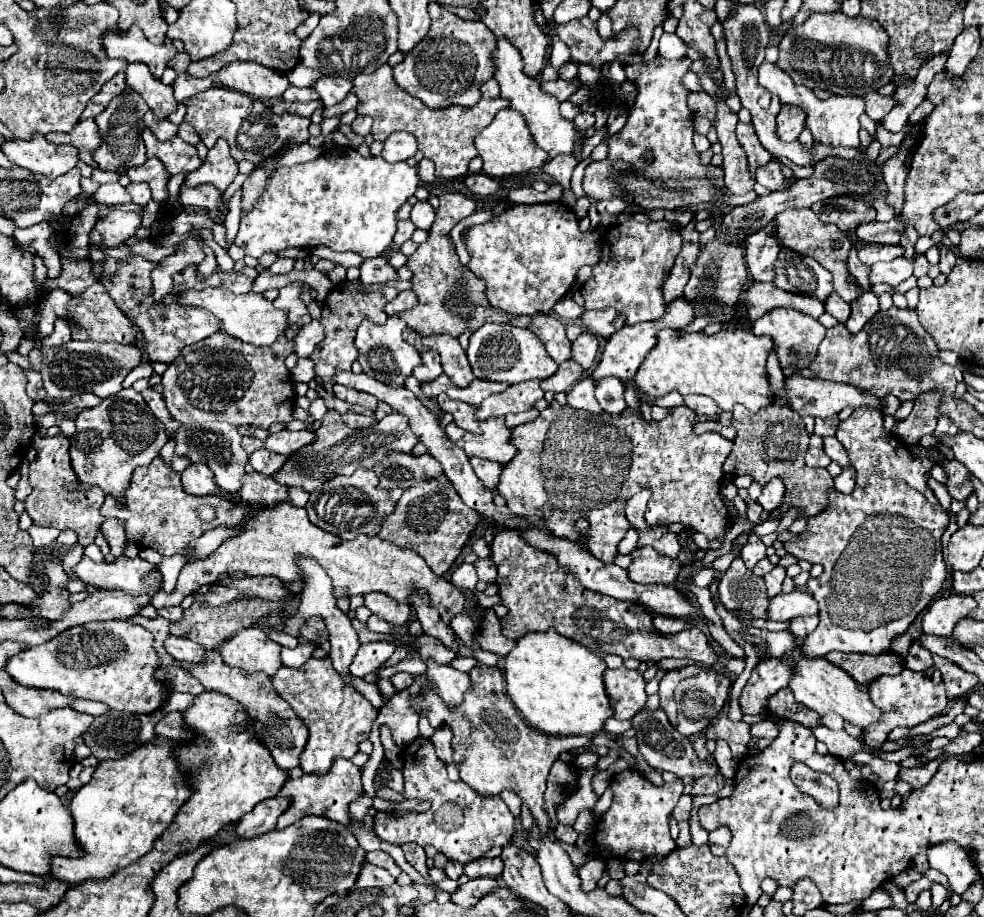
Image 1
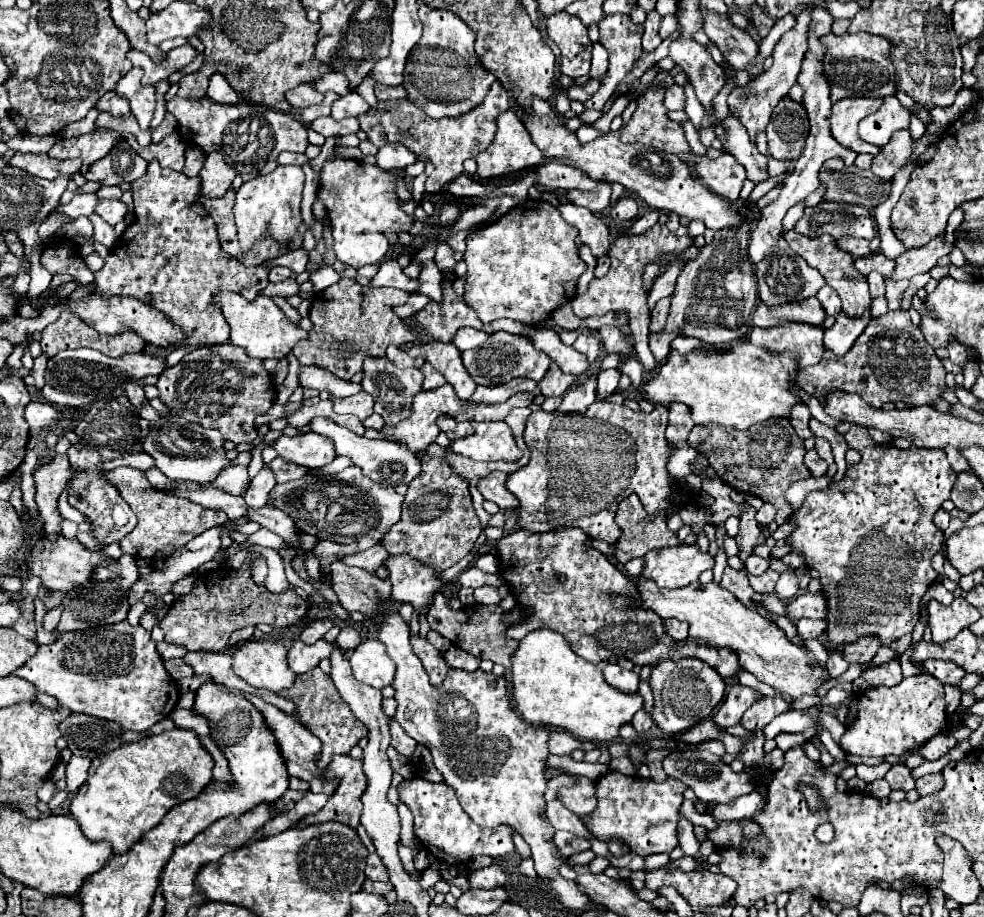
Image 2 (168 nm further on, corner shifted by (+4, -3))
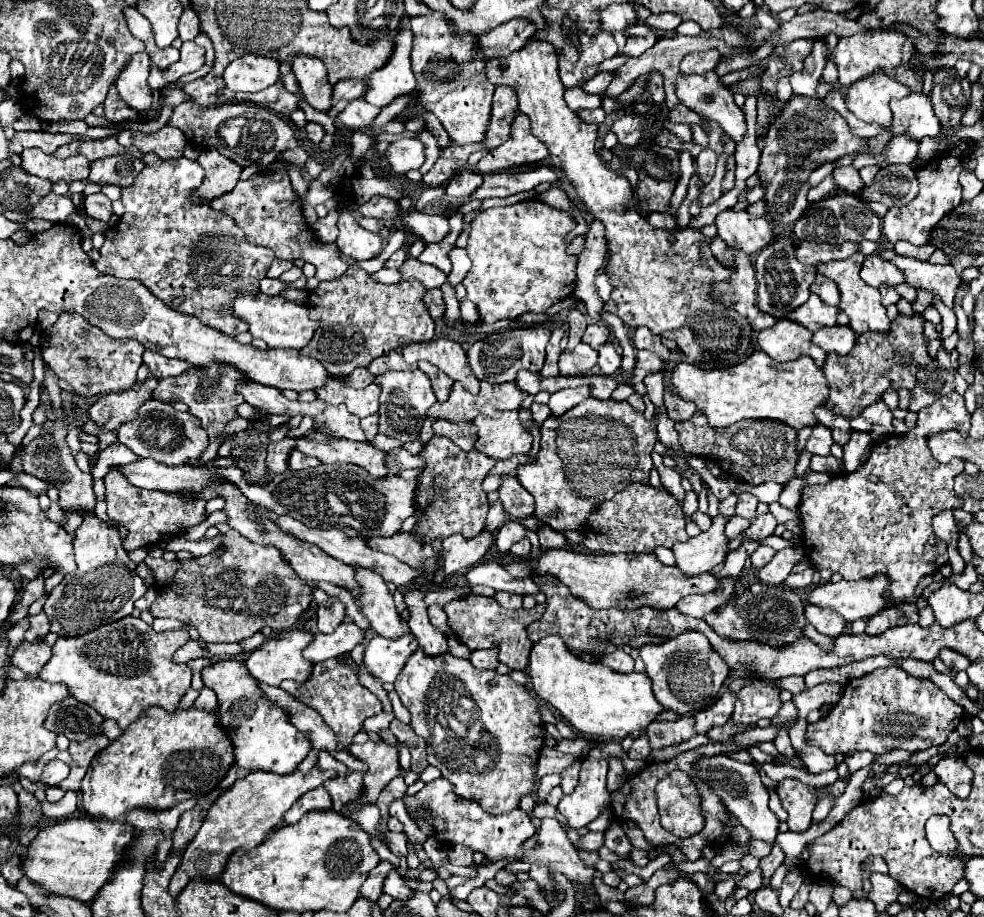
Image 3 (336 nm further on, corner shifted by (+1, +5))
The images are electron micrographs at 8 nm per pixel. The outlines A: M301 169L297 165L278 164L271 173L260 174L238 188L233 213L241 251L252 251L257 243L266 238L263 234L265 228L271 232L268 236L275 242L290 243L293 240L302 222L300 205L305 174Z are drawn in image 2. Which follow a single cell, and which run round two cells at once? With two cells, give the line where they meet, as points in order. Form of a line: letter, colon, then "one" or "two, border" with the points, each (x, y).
A: one

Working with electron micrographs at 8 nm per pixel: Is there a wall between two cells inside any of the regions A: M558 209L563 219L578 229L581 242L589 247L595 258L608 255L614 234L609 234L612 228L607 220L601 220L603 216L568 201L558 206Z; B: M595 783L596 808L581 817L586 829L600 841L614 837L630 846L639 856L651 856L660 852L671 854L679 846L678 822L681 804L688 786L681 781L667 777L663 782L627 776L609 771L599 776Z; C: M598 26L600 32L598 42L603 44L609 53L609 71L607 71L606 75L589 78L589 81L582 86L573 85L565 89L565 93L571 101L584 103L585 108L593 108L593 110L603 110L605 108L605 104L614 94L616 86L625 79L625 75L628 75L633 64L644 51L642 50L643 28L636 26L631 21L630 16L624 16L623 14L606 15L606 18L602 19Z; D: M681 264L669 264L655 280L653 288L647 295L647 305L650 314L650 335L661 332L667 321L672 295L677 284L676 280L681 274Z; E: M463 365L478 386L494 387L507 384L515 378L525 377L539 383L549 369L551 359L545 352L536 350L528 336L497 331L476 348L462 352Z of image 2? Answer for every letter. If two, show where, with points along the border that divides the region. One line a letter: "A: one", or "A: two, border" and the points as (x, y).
A: one
B: one
C: two, border (606, 75), (601, 80), (600, 86), (594, 94), (583, 102)
D: two, border (671, 297), (665, 296), (660, 299), (650, 313)
E: one

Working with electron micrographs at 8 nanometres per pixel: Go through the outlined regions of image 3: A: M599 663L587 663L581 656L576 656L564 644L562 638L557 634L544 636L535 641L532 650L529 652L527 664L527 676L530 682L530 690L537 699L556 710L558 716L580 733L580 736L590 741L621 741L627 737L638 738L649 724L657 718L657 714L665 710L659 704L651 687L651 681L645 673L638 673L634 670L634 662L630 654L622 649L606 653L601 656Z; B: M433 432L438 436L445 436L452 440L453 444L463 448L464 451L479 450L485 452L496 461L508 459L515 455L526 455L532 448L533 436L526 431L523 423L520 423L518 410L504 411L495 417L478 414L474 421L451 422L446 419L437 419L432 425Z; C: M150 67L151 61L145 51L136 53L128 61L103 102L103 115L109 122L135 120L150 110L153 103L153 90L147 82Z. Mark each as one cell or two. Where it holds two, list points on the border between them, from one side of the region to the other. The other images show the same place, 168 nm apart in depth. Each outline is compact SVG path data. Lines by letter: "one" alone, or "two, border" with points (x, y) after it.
A: two, border (599, 663), (603, 663), (616, 672), (630, 673), (634, 671)
B: two, border (473, 421), (477, 432), (476, 439), (473, 442), (475, 449)
C: two, border (115, 85), (119, 96), (139, 114)

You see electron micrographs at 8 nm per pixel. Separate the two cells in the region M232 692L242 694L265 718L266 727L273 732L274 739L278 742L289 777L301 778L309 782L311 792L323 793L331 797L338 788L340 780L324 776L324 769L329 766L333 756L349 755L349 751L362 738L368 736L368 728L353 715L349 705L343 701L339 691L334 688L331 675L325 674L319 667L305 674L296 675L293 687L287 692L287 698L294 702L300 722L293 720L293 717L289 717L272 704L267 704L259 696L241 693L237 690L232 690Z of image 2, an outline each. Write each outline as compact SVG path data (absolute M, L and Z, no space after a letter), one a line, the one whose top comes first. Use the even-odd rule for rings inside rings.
M319 667L310 672L296 675L293 687L287 692L287 698L294 702L298 710L300 723L322 742L321 756L318 757L318 768L329 766L335 755L349 755L349 751L358 742L368 736L368 728L355 715L348 704L343 701L339 691L334 688L330 674L325 674Z
M232 690L232 692L242 694L265 718L266 727L273 732L274 739L278 742L279 751L281 751L282 759L286 762L286 771L288 771L289 777L301 778L301 780L309 782L311 792L323 793L327 797L331 797L338 788L340 780L335 777L329 779L329 777L324 776L324 769L318 768L317 761L318 757L321 756L322 742L318 740L317 736L309 732L308 728L305 728L302 723L293 720L293 717L289 717L272 704L267 704L259 696L241 693L237 690Z

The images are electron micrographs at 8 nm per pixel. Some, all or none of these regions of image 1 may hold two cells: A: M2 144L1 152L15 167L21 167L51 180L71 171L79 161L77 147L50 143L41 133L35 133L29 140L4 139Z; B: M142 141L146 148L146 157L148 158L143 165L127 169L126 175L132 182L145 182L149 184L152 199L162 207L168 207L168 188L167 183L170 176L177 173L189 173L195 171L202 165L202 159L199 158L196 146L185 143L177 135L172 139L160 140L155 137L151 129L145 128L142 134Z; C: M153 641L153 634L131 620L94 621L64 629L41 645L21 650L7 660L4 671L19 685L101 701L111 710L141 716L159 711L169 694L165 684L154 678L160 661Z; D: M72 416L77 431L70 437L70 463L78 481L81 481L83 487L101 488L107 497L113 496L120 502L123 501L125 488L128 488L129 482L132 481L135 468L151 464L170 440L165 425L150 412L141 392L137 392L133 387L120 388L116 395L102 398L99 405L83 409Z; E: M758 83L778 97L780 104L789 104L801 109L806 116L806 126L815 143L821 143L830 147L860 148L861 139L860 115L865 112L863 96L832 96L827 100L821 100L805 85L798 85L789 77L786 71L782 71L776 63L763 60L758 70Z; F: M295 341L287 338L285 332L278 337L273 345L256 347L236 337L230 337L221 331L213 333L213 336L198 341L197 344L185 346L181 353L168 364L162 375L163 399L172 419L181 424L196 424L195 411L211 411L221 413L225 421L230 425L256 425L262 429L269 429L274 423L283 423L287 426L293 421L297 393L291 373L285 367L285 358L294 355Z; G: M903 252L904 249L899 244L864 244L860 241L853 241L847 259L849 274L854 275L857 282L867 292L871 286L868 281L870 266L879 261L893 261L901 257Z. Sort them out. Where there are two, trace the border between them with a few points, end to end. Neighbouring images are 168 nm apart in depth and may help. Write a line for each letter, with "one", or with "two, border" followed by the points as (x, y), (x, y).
A: one
B: two, border (148, 158), (155, 157), (170, 175)
C: one
D: one
E: one
F: one
G: two, border (861, 243), (857, 248), (857, 256), (864, 264), (869, 266)

